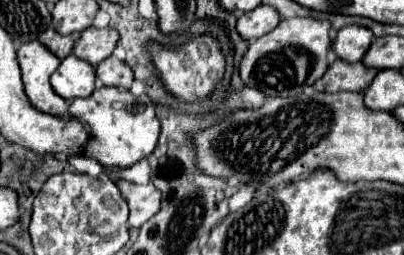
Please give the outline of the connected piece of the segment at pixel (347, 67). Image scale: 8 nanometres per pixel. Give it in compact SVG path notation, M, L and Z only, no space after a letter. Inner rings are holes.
M335 59L327 67L325 75L321 79L317 79L313 89L323 91L323 93L339 93L339 91L361 93L361 91L365 91L365 87L369 87L369 83L373 81L375 75L377 75L377 69L369 69L361 61L347 63L347 61Z

